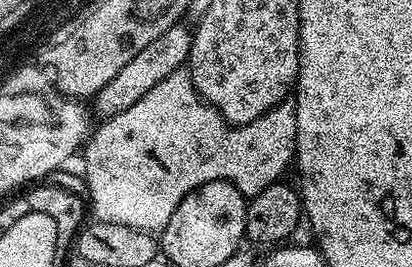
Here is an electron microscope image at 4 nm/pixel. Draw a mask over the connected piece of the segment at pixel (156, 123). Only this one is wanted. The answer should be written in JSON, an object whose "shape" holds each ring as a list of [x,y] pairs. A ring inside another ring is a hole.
{"shape":[[[184,67],[175,70],[175,74],[167,74],[167,78],[163,78],[163,82],[159,82],[159,86],[147,90],[147,94],[143,94],[143,98],[139,98],[139,102],[135,102],[135,106],[131,106],[128,110],[123,110],[119,114],[108,117],[104,122],[101,122],[98,128],[96,125],[95,131],[90,135],[83,148],[83,157],[85,156],[85,184],[89,187],[87,200],[91,205],[92,215],[94,212],[94,217],[97,220],[111,222],[115,226],[131,226],[140,232],[160,234],[167,226],[167,222],[171,222],[171,214],[175,214],[179,202],[183,202],[183,198],[187,198],[189,192],[193,192],[196,188],[203,186],[207,182],[225,180],[229,184],[234,184],[245,197],[252,198],[255,194],[267,190],[267,186],[278,183],[284,177],[281,175],[288,168],[290,171],[291,165],[295,160],[296,151],[297,105],[292,99],[286,98],[282,100],[281,103],[275,105],[271,110],[267,110],[267,114],[255,118],[255,122],[247,122],[246,124],[239,125],[229,124],[210,104],[206,104],[205,100],[197,93],[188,67]]]}

